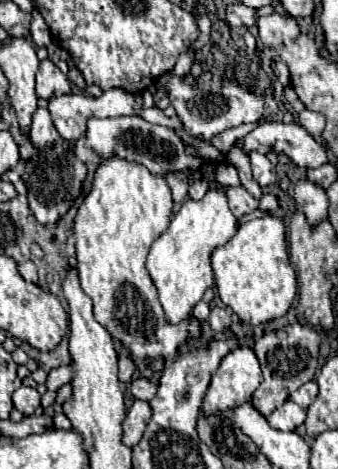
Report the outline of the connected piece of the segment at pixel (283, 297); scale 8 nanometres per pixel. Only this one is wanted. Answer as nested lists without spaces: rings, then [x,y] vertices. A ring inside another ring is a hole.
[[[266,215],[240,225],[228,243],[212,251],[210,261],[222,303],[244,323],[262,325],[284,317],[292,307],[296,297],[296,273],[288,261],[284,223],[278,217]]]

